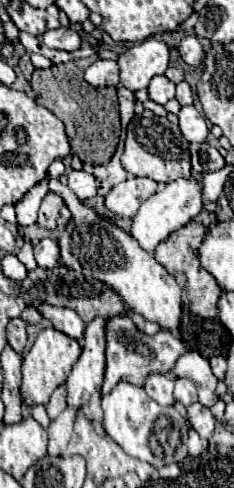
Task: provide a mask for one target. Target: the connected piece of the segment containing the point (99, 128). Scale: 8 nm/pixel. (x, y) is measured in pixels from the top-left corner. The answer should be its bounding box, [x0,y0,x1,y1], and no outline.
[31,57,121,165]

